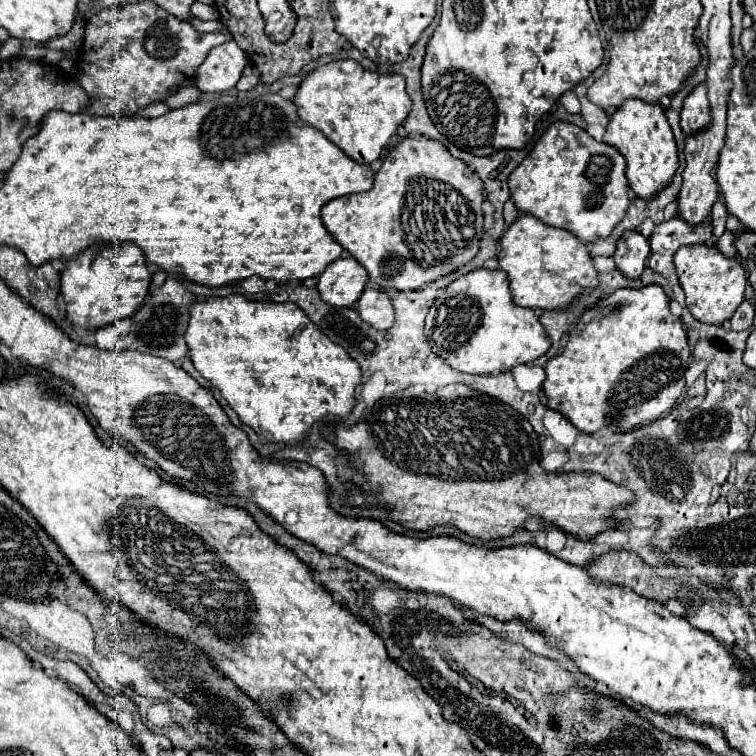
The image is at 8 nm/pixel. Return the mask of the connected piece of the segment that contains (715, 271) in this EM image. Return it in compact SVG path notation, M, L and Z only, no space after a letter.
M690 245L678 249L674 263L680 287L686 293L686 307L698 321L722 325L736 313L738 305L744 301L746 289L746 271L740 261L724 257L716 247L710 245Z

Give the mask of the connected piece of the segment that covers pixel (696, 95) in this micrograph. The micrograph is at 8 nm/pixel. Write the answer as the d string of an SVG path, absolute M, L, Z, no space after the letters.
M698 85L694 91L686 97L682 113L680 113L680 125L686 135L694 135L698 131L704 131L710 121L710 103L706 97L706 87Z

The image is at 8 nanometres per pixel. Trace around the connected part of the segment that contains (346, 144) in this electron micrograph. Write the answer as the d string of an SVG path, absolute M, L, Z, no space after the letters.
M352 59L332 61L312 71L302 81L294 103L302 121L320 129L356 163L376 161L412 109L402 75L378 75Z

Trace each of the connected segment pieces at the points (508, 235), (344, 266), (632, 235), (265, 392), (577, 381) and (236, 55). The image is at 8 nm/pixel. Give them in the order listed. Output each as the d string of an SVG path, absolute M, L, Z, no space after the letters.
M532 215L518 217L500 239L500 269L506 271L514 301L528 309L562 311L572 301L598 287L598 271L584 243L564 229L550 227Z
M340 257L318 277L318 291L320 297L330 305L352 307L360 299L366 281L368 273L354 257Z
M624 231L624 235L618 239L614 261L624 277L638 279L646 269L648 255L650 255L648 239L638 231Z
M244 295L210 297L194 301L184 333L188 355L204 379L220 389L240 421L252 427L264 443L302 443L312 423L324 415L348 417L354 407L354 389L362 383L360 365L350 359L346 349L332 343L310 317L292 303L250 301Z
M660 285L642 289L616 291L588 309L564 347L564 353L546 363L546 381L542 391L550 409L570 419L582 433L622 429L622 421L630 421L632 429L664 417L686 393L684 373L690 359L690 343L682 329L682 321L670 313L670 301Z
M234 39L214 47L206 61L198 67L194 75L194 87L202 93L222 93L232 89L244 67L248 65L248 55L238 47Z

